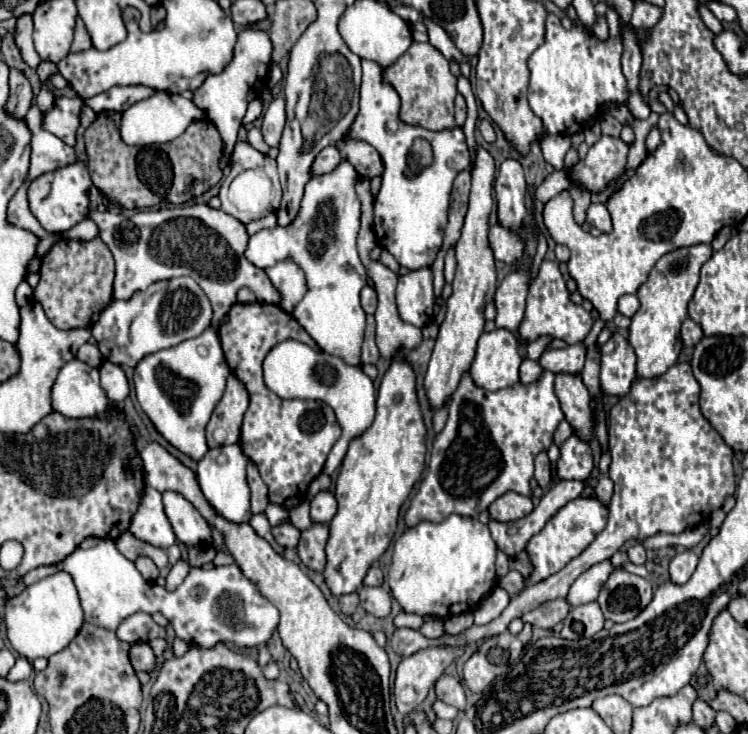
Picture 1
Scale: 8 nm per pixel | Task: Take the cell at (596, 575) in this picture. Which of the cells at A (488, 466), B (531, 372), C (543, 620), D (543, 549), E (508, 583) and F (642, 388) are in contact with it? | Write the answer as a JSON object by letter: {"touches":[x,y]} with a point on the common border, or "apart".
{"A":"apart","B":"apart","C":{"touches":[567,602]},"D":"apart","E":"apart","F":{"touches":[583,572]}}

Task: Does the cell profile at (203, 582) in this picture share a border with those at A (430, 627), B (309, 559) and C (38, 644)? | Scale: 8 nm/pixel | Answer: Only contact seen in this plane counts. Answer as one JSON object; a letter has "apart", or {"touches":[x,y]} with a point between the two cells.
{"A":"apart","B":"apart","C":{"touches":[77,592]}}

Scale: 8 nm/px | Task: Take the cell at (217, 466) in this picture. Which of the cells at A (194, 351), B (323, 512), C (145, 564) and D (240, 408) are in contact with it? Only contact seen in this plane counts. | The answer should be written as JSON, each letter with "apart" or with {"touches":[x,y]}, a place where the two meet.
{"A":{"touches":[203,455]},"B":"apart","C":"apart","D":{"touches":[222,445]}}

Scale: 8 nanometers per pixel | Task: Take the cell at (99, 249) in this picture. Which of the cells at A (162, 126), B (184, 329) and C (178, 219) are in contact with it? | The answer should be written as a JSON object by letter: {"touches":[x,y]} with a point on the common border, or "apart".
{"A":"apart","B":{"touches":[100,312]},"C":{"touches":[114,264]}}

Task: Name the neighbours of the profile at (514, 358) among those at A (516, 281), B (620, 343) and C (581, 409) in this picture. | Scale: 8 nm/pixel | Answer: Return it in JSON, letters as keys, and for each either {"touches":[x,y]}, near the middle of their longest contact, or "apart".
{"A":{"touches":[506,328]},"B":"apart","C":"apart"}

